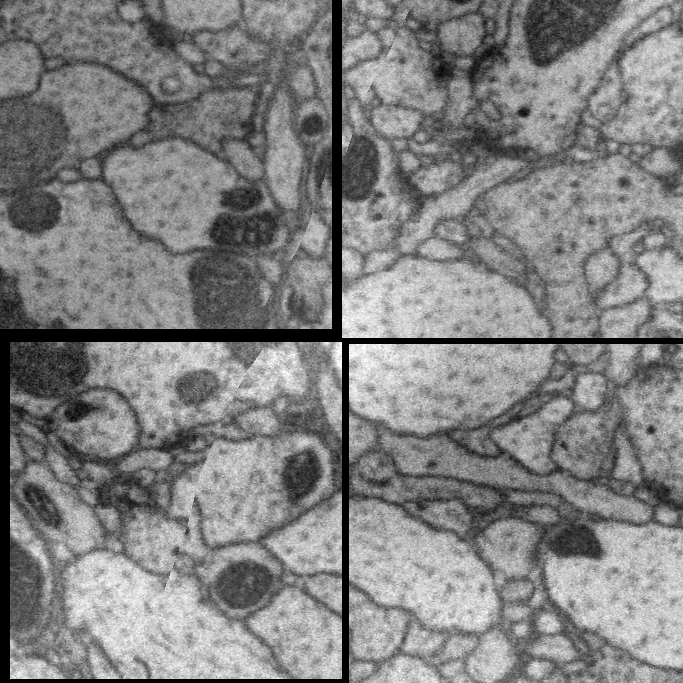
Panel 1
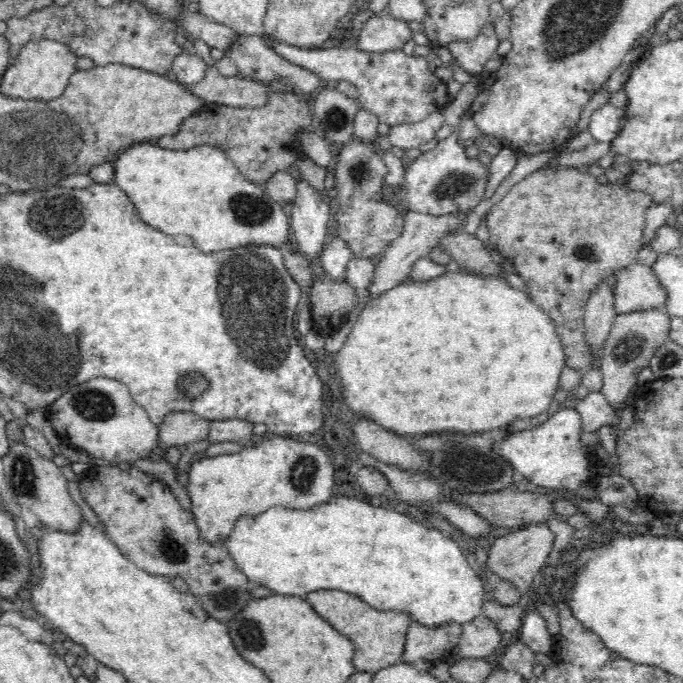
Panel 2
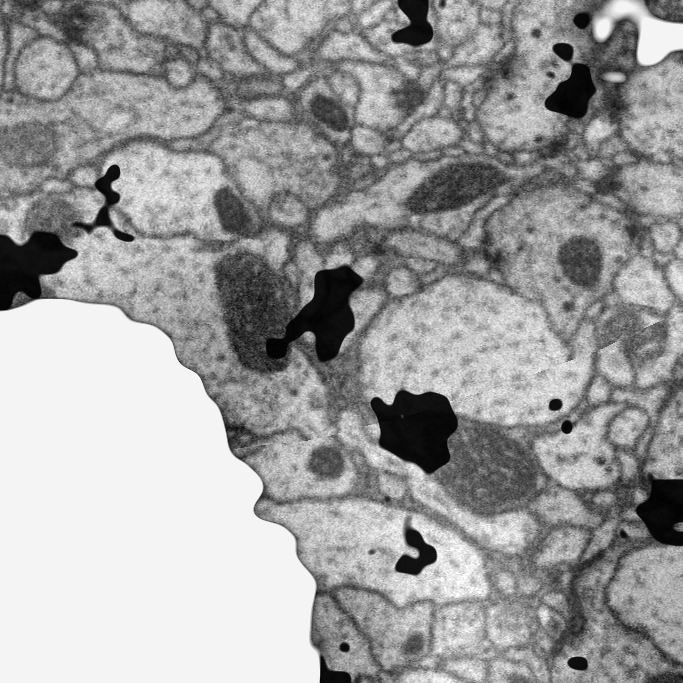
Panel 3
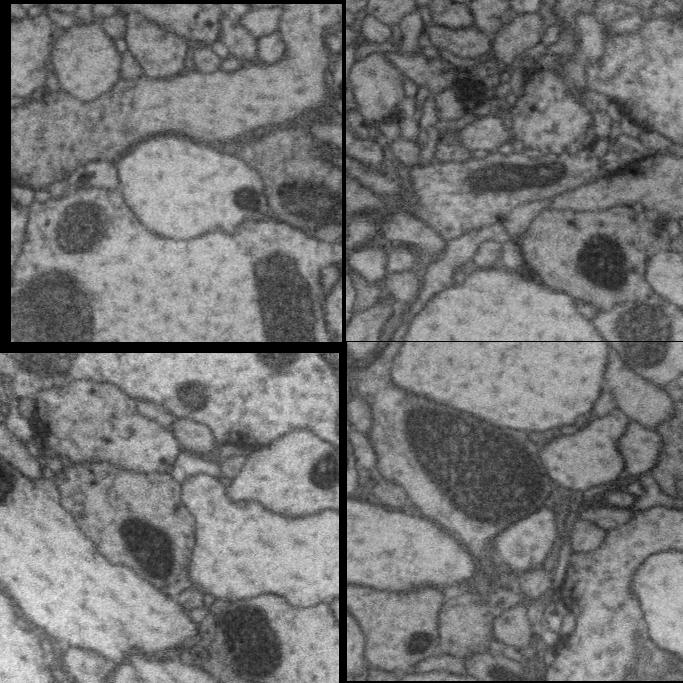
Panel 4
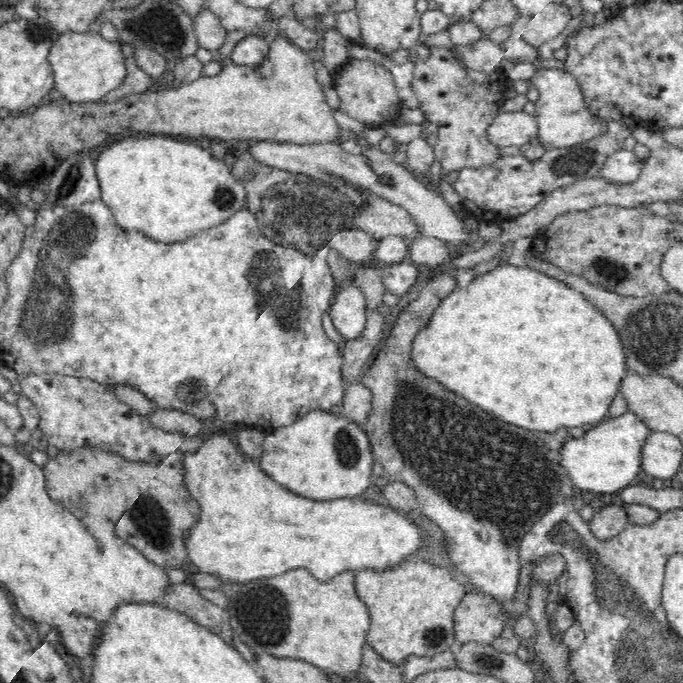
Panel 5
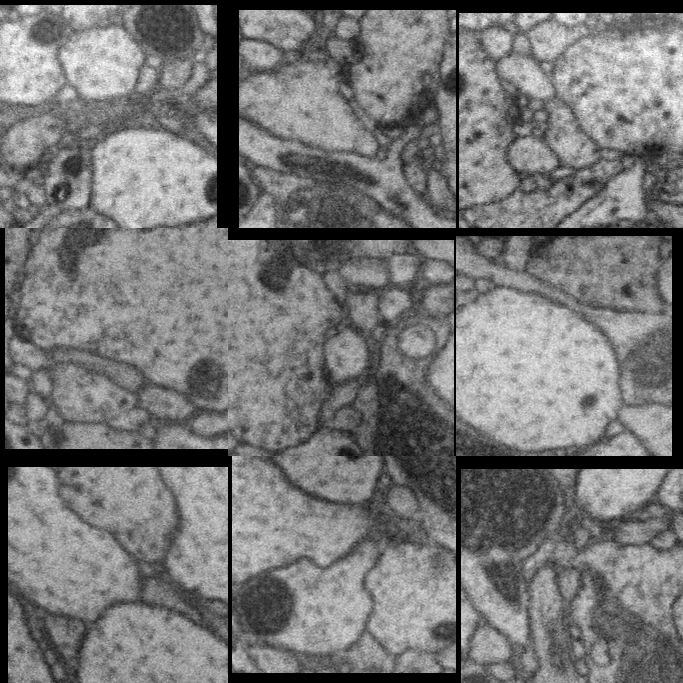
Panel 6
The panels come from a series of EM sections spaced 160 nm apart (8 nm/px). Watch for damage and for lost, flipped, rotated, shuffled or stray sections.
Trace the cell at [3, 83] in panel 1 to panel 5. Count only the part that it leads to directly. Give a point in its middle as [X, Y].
[84, 67]

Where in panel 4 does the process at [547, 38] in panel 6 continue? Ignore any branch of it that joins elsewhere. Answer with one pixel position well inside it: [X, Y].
[527, 31]

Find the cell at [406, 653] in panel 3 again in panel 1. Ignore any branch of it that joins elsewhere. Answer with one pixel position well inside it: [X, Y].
[375, 634]

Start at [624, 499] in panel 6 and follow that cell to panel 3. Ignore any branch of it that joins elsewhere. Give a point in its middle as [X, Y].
[581, 457]

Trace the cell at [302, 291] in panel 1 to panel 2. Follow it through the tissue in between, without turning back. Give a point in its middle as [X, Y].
[332, 303]

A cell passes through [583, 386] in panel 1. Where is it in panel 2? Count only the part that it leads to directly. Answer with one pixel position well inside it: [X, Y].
[595, 412]

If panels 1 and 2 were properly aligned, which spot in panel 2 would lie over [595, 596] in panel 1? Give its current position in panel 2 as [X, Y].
[584, 604]

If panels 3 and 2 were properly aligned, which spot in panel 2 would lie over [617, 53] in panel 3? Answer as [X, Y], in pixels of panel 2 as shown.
[629, 50]

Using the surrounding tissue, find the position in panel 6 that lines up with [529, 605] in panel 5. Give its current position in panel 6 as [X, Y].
[528, 627]

